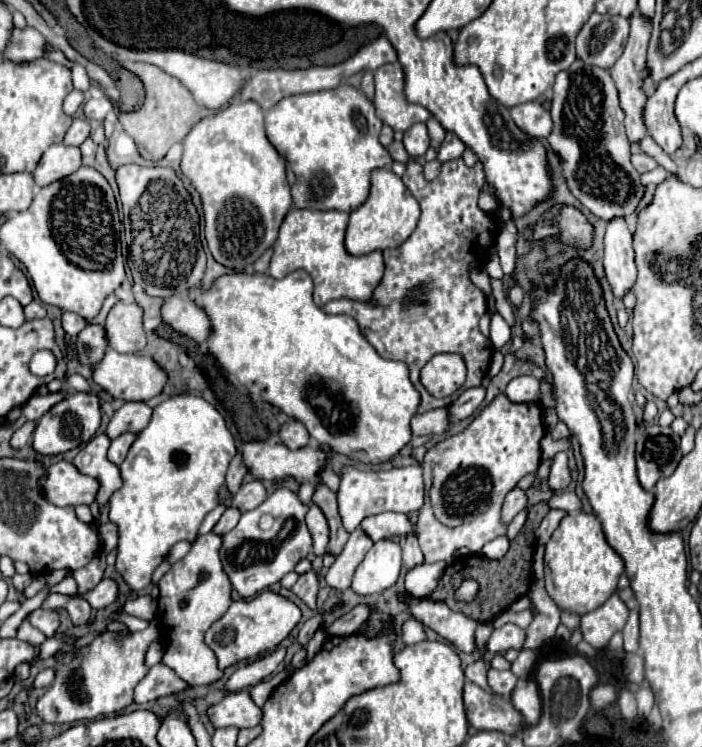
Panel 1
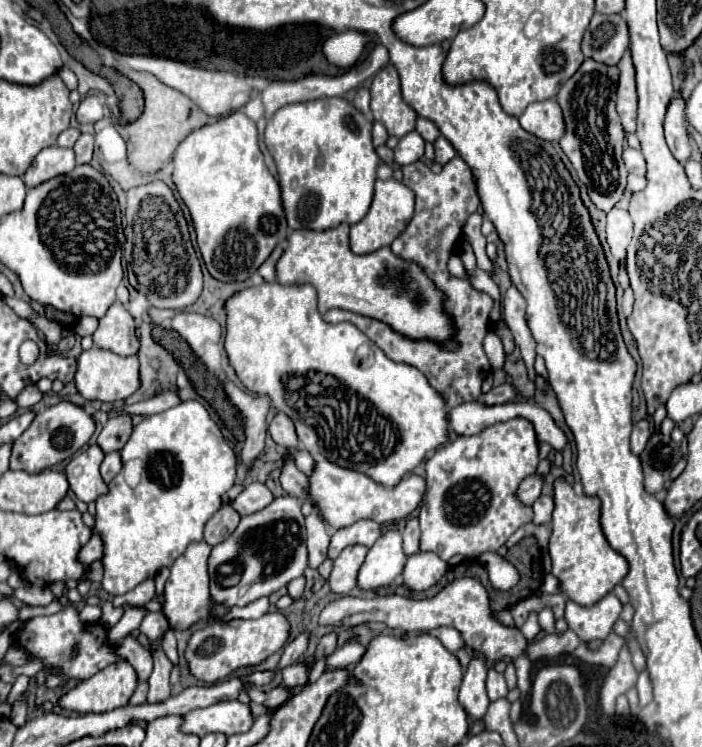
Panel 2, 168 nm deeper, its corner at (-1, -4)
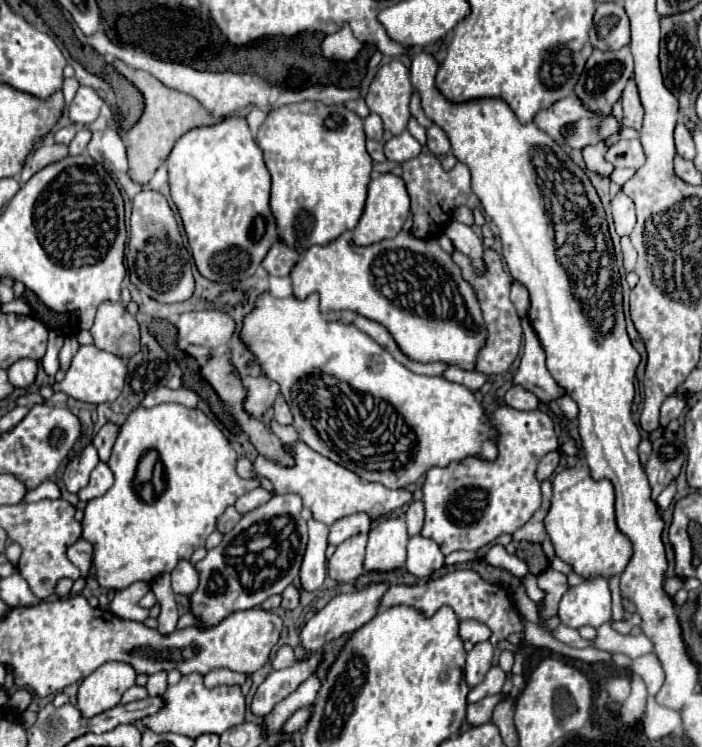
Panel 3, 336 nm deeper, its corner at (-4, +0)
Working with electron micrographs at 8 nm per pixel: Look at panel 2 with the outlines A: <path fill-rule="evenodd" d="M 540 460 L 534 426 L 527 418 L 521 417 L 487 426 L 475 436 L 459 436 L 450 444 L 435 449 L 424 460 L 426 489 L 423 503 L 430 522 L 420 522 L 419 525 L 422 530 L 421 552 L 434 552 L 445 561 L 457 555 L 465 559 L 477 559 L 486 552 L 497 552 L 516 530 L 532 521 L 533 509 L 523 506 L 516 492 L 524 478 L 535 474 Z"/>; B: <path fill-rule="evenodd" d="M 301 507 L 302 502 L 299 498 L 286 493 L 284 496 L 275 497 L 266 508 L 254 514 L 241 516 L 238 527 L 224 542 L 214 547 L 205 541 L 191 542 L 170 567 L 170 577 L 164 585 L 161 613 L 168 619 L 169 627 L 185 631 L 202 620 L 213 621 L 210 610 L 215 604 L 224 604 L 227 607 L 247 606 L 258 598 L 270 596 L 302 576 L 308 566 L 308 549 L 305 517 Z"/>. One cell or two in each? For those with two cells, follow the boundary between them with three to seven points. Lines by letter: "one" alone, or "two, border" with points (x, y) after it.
A: one
B: two, border (213, 547), (209, 553), (207, 567), (210, 595), (215, 603)

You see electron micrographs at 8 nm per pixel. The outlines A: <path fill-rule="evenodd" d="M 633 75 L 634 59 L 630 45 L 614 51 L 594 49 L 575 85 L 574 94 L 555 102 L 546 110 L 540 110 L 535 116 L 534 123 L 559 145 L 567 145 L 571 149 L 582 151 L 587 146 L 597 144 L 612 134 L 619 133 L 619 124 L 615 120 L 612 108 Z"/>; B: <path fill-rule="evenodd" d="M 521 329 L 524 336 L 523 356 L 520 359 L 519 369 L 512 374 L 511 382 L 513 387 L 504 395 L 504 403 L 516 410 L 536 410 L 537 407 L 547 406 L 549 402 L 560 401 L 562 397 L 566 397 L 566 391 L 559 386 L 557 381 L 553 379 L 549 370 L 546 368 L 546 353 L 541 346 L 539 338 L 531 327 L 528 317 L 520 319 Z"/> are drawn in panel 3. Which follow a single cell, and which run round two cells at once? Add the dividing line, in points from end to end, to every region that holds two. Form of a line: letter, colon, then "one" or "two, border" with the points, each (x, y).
A: two, border (574, 92), (589, 109), (605, 114), (611, 113)
B: two, border (514, 383), (518, 382), (523, 385), (542, 404)

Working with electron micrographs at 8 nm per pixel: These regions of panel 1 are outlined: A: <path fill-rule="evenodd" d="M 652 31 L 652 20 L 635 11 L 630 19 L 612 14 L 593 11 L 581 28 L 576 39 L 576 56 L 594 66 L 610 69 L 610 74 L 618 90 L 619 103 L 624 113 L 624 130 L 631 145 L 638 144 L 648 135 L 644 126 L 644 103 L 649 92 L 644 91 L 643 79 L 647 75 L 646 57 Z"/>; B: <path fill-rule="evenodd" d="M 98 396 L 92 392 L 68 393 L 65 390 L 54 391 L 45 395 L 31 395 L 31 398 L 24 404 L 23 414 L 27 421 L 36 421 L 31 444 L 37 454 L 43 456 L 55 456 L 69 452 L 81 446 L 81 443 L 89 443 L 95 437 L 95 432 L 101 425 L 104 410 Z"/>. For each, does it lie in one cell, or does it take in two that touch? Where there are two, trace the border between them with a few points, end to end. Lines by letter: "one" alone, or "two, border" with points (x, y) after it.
A: two, border (630, 19), (626, 43), (610, 68)
B: two, border (67, 392), (52, 406), (36, 421)

